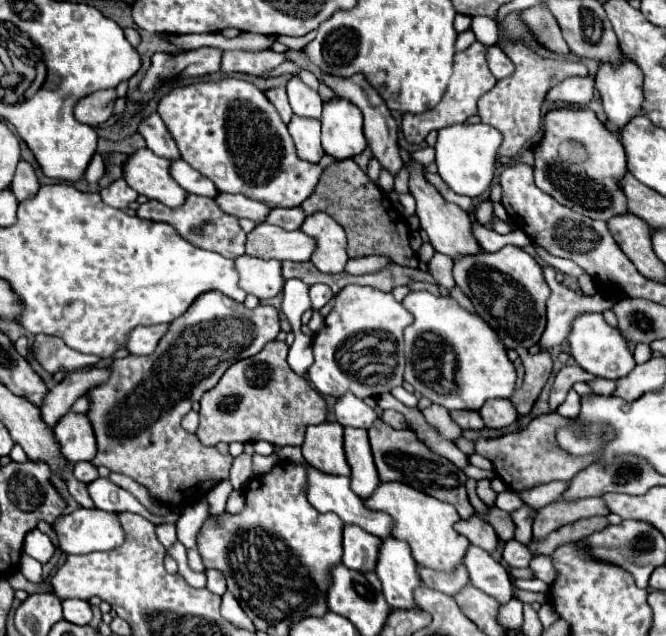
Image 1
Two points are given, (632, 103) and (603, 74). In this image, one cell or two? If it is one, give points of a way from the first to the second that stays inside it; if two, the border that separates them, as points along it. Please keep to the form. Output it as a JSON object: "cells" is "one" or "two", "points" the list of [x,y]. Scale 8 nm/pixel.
{"cells":"one","points":[[618,92]]}

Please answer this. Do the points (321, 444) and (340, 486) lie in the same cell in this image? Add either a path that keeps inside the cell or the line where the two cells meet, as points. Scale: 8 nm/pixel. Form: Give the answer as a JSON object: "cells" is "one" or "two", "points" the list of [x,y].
{"cells":"two","points":[[307,465],[310,465],[312,468],[315,468],[316,470],[319,470],[321,473],[324,474],[334,476],[342,475],[350,477]]}

